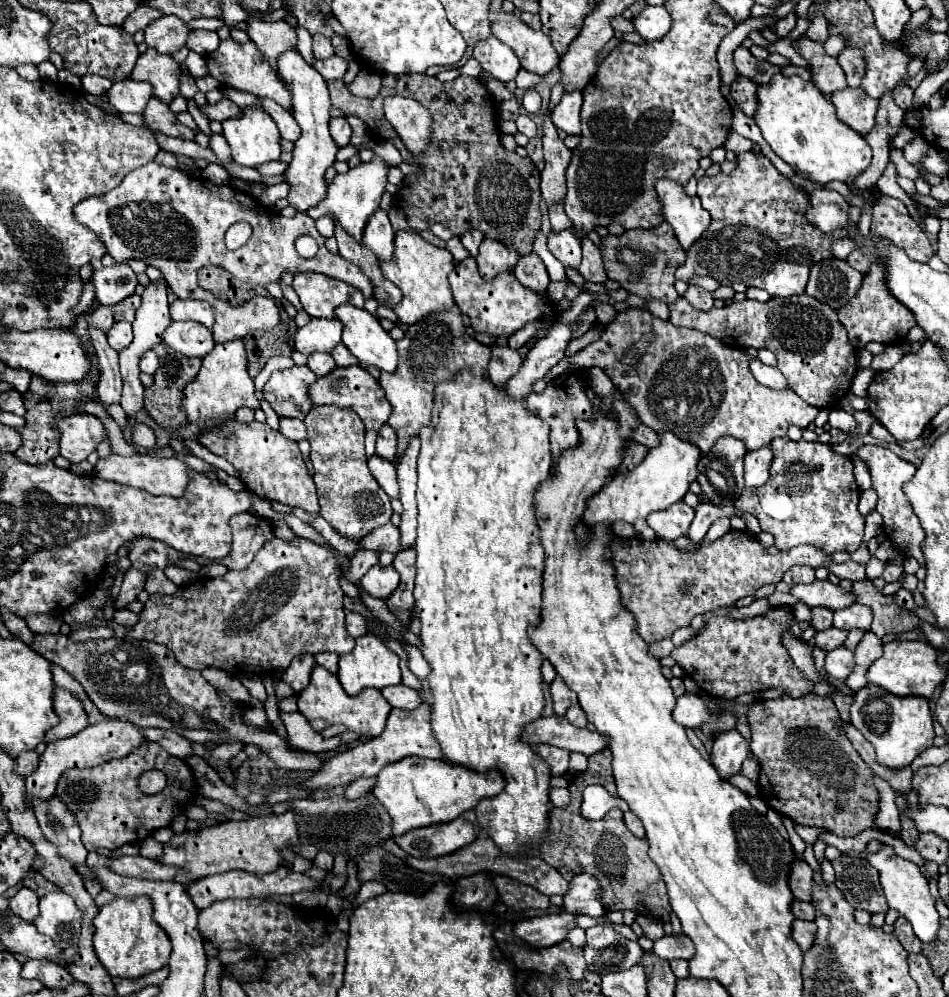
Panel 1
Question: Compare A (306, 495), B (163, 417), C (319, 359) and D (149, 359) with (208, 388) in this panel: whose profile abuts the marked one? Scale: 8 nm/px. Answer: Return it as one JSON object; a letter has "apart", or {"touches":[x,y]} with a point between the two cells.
{"A":{"touches":[226,417]},"B":{"touches":[183,390]},"C":"apart","D":"apart"}

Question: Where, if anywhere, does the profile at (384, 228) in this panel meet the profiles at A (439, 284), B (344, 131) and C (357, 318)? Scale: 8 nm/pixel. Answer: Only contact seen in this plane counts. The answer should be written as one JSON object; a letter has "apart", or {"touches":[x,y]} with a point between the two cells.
{"A":{"touches":[393,249]},"B":"apart","C":"apart"}

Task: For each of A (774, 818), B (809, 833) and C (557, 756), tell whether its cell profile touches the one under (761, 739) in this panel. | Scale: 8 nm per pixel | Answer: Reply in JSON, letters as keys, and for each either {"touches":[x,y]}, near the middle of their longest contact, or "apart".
{"A":{"touches":[775,810]},"B":{"touches":[809,825]},"C":"apart"}

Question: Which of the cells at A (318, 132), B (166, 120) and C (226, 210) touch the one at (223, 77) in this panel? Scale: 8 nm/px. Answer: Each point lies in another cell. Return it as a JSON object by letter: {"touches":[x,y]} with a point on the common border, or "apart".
{"A":{"touches":[286,86]},"B":"apart","C":"apart"}

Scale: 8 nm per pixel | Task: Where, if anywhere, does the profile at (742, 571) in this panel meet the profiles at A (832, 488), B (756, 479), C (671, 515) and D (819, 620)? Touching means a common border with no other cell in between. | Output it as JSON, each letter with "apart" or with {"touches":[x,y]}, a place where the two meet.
{"A":{"touches":[800,545]},"B":"apart","C":{"touches":[664,539]},"D":"apart"}

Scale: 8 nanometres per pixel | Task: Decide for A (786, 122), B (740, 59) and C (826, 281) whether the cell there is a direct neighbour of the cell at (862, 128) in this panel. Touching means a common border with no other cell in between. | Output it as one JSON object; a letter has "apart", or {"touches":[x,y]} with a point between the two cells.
{"A":{"touches":[843,121]},"B":"apart","C":"apart"}

